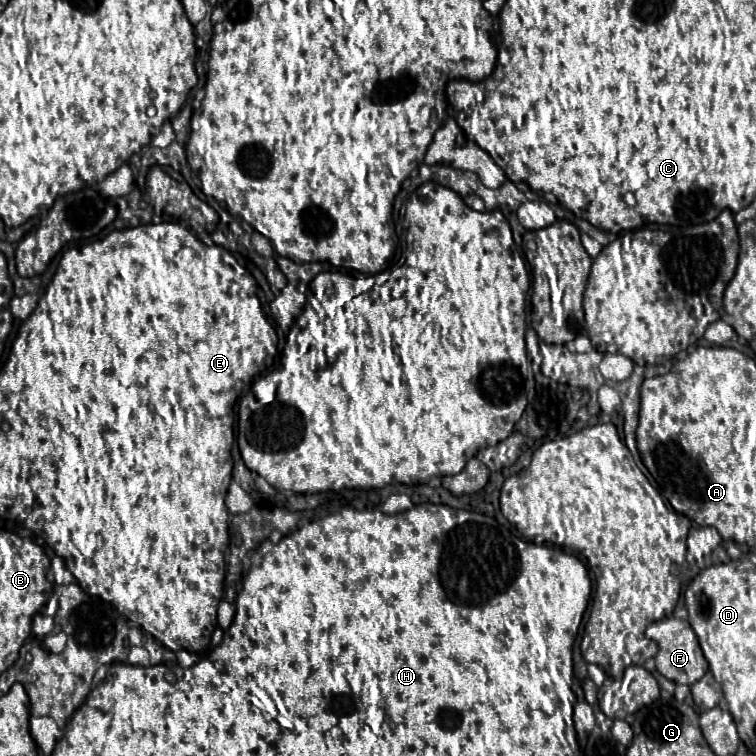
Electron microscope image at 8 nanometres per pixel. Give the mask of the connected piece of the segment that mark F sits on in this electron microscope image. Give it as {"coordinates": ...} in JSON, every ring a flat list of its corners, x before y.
{"coordinates":[[669,616,665,620,657,620,647,628,645,636,649,640,657,642,657,646,659,646,659,650,655,654,655,664,657,664,657,672,663,674,665,678,669,678,677,684,691,686,709,670,709,664,701,652,697,636,695,636,695,632,687,620,679,620,675,616]]}

